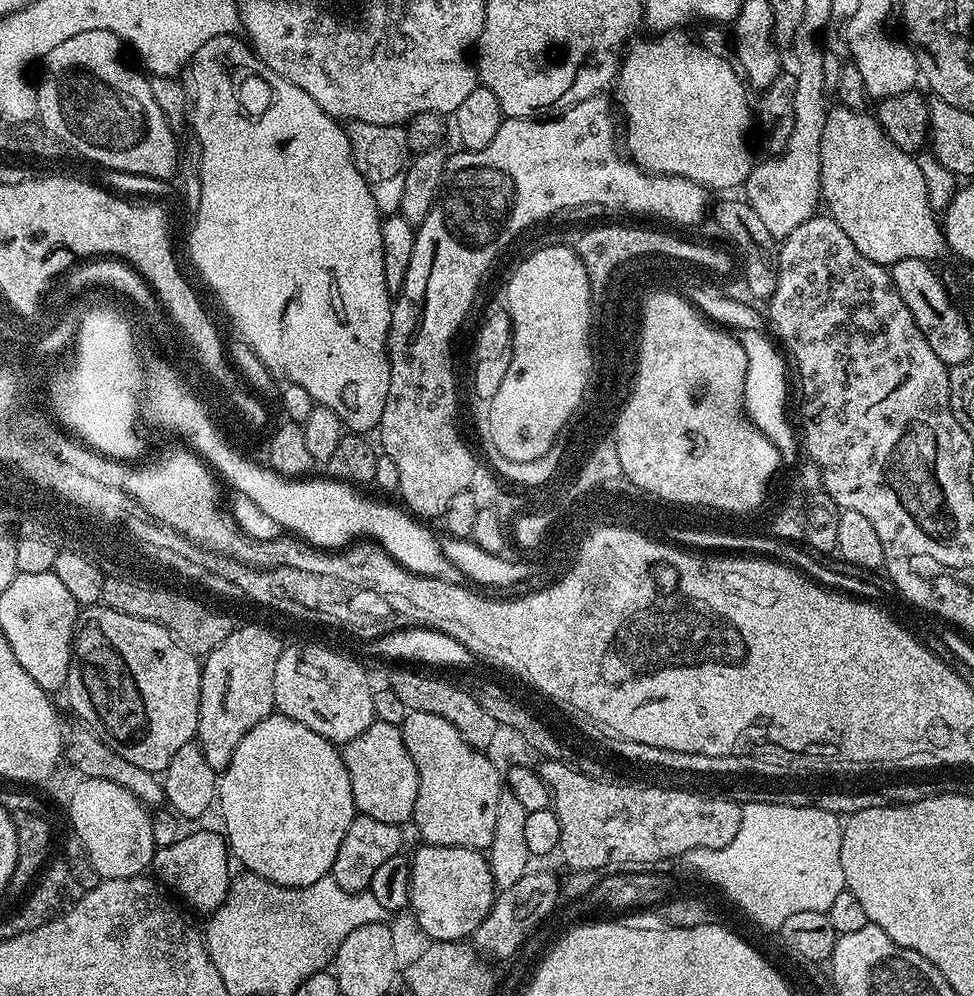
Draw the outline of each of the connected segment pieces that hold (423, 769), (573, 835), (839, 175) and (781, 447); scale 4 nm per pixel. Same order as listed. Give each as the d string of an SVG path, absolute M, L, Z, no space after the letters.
M409 712L408 717L402 725L406 750L410 750L410 758L414 758L414 766L418 770L418 802L414 806L414 814L411 823L416 824L420 831L420 840L425 844L434 846L446 846L447 848L475 848L477 850L486 850L494 838L494 821L496 811L498 810L498 798L502 791L502 776L497 768L492 766L487 760L485 753L478 748L472 748L464 741L464 735L455 728L446 718L438 718L438 714L426 714L425 712Z
M544 764L544 774L542 779L548 783L550 789L550 807L556 813L558 818L558 830L560 831L560 847L558 856L561 856L569 865L567 866L573 872L582 870L608 870L611 864L620 864L616 866L656 866L659 865L660 859L671 852L681 852L685 850L696 850L698 848L709 848L718 850L722 846L727 846L738 834L738 826L742 826L742 807L735 800L727 795L723 796L703 796L700 792L687 792L684 788L643 788L640 782L632 785L614 785L593 780L584 780L584 776L576 776L576 772L568 772L567 766L560 764Z
M841 104L831 107L819 158L823 203L866 258L891 266L902 258L934 262L947 251L943 227L929 202L920 166L911 153L890 140L873 115Z
M740 330L738 339L742 350L746 350L746 386L744 387L744 409L752 424L755 425L760 432L766 434L766 438L770 440L777 450L779 450L780 459L783 463L788 464L795 460L797 454L800 454L800 444L798 436L794 434L793 428L786 414L786 398L788 396L788 372L790 376L790 368L786 363L785 357L782 355L781 349L774 343L771 335L764 336L761 330Z

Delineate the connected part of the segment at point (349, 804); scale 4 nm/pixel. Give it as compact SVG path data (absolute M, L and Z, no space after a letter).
M279 714L258 722L234 746L230 762L218 776L219 808L224 819L222 832L235 863L240 863L244 867L241 869L251 875L283 888L305 888L329 875L334 858L338 858L338 846L342 846L350 822L358 815L341 749L322 738L322 734L314 734L314 730L302 726L302 722Z

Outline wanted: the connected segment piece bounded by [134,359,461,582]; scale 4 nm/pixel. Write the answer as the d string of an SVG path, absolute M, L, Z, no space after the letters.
M164 360L143 361L143 370L139 373L139 387L148 388L152 396L152 412L136 414L136 440L138 444L149 447L152 436L170 432L184 439L185 447L201 457L203 452L216 452L212 460L220 460L220 468L236 480L237 493L245 496L264 516L269 516L276 524L289 528L296 536L301 536L308 544L316 548L343 549L361 539L375 540L394 557L402 567L409 568L420 576L433 576L439 580L461 579L460 572L443 554L441 541L432 537L428 528L423 528L419 519L413 518L403 507L383 504L380 500L371 500L363 496L359 487L340 480L312 480L313 478L289 478L280 476L263 463L255 464L255 459L240 457L240 468L232 460L232 452L225 447L224 441L213 431L212 425L205 420L199 405L192 401L183 377Z

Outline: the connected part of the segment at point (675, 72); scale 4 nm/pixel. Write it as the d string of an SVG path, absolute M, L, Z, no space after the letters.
M672 29L669 32L648 36L646 40L635 41L623 55L614 89L616 88L616 98L618 100L616 104L619 113L621 110L624 116L624 124L622 120L622 142L623 145L624 142L626 144L624 150L633 163L636 163L650 174L686 177L687 180L696 181L710 190L713 190L712 188L730 190L734 187L737 189L743 185L754 167L754 159L752 160L752 150L750 148L750 132L752 128L754 130L754 110L751 102L750 104L748 102L747 87L745 81L734 73L733 67L728 62L723 61L716 54L710 53L700 41L693 39L693 37L692 41L686 33L687 31L683 29Z

